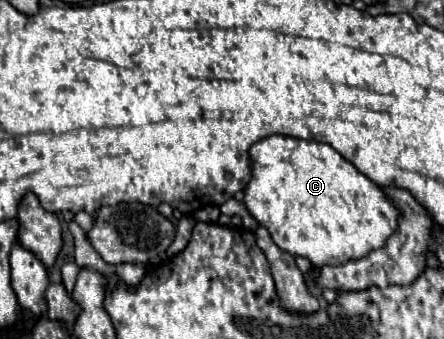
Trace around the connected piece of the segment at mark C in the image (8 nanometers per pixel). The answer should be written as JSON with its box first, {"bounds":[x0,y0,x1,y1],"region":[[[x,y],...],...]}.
{"bounds":[243,134,397,268],"region":[[[273,134],[259,140],[249,150],[251,156],[251,180],[245,186],[243,204],[247,212],[269,230],[273,242],[291,256],[307,258],[315,268],[341,266],[349,260],[363,258],[371,250],[377,250],[393,234],[397,210],[385,198],[375,182],[363,176],[351,162],[347,162],[329,144],[299,140],[291,136]]]}

